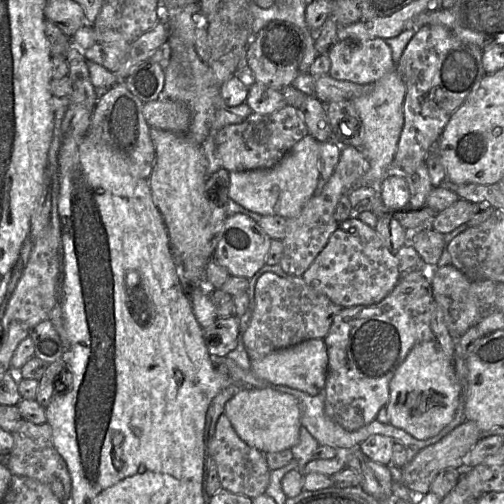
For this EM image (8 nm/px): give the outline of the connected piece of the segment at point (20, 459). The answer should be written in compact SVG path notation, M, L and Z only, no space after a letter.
M21 419L10 433L14 438L14 447L7 457L6 466L12 475L26 476L47 484L51 484L53 479L58 479L62 482L64 493L71 502L70 473L66 462L54 446L52 428L49 423L34 424Z

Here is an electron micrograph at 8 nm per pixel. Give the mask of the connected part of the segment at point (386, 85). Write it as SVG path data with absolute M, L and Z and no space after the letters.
M393 69L373 83L373 90L352 100L364 125L364 142L361 149L369 161L369 170L360 178L361 187L379 187L392 172L392 163L404 125L406 86Z

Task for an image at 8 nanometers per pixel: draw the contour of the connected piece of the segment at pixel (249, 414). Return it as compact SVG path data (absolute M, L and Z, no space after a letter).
M244 387L226 403L224 414L239 437L264 454L291 449L299 442L301 408L290 394L268 387Z

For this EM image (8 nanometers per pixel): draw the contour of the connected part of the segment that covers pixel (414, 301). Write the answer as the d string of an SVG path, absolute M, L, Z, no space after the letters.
M414 269L410 272L404 272L398 284L394 289L380 302L373 305L358 305L353 307L342 308L339 314L333 320L328 334L323 339L327 348L328 370L326 384L324 387L325 412L327 416L336 424L347 431L356 431L376 420L377 415L382 407L386 407L389 401L389 383L393 378L397 368L403 363L410 350L419 342L435 340L435 335L430 326L431 304L434 301L432 282L429 282L422 274L420 269Z

